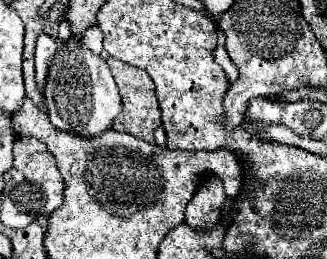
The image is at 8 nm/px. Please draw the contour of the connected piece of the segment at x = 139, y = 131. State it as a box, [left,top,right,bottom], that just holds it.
[108,57,162,145]

